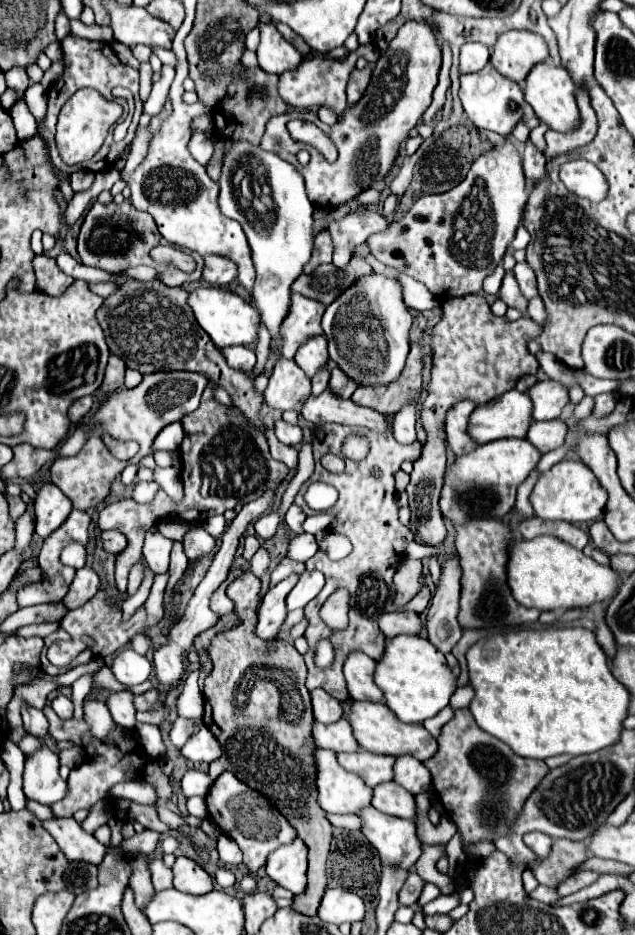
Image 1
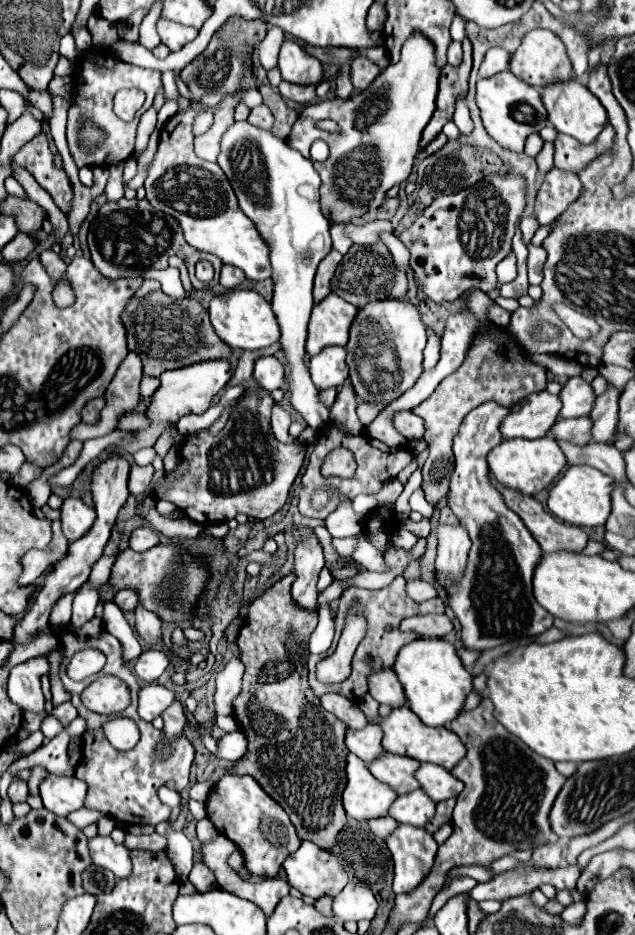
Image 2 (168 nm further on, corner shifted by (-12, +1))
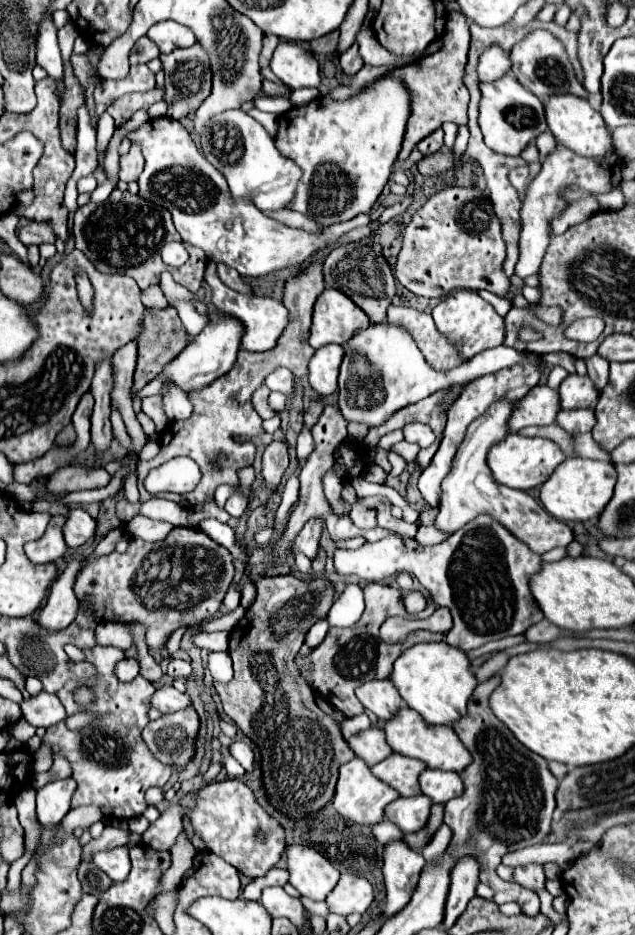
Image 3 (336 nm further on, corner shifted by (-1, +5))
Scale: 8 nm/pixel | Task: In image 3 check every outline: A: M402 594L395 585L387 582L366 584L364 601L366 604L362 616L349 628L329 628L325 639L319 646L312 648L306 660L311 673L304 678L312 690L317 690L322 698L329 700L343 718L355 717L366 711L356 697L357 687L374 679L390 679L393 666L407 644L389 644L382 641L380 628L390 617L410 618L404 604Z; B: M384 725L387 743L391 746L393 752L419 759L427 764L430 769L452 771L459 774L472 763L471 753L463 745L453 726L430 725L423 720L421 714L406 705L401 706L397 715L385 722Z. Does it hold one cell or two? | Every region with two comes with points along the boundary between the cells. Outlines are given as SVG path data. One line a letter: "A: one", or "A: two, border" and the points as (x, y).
A: one
B: one

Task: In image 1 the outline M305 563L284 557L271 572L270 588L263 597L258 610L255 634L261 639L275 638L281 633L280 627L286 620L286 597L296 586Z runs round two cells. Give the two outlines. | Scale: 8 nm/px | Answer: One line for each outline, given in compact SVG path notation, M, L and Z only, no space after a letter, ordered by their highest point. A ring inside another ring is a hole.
M284 557L282 561L271 572L270 587L276 586L281 580L285 580L294 573L300 573L305 569L305 563L297 562L291 558Z
M294 573L276 586L270 587L258 610L255 634L261 639L275 638L286 620L286 597L298 582L300 573Z

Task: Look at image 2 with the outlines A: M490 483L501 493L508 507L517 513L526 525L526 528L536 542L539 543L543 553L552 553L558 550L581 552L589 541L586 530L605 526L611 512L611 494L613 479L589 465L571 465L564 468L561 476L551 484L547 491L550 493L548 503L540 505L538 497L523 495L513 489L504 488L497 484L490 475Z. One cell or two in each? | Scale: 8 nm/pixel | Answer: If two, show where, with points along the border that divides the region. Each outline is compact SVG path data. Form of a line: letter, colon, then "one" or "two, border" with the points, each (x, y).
A: two, border (545, 504), (545, 507), (557, 518), (586, 529)

